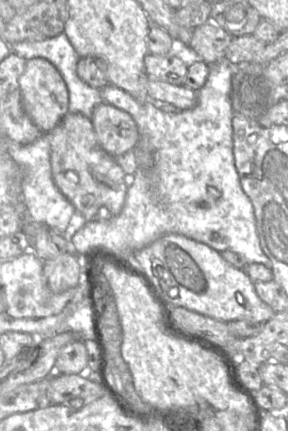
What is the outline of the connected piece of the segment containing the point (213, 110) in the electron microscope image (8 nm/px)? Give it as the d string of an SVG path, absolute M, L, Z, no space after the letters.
M222 59L217 63L210 65L210 71L207 80L204 86L197 91L197 100L198 100L197 105L194 108L178 111L176 113L166 113L162 111L159 108L159 104L150 99L147 100L146 102L139 102L124 90L111 84L107 84L100 89L100 94L103 99L103 102L113 105L118 109L124 110L125 112L131 115L131 117L134 119L137 125L139 132L139 139L140 137L149 139L149 143L151 144L154 150L155 165L150 171L142 171L140 169L137 169L135 174L132 177L130 177L131 185L126 193L126 199L123 209L118 215L112 216L108 219L87 221L78 231L76 231L69 238L72 245L72 251L74 253L76 253L77 255L85 255L85 253L87 253L87 254L95 255L97 257L106 255L126 264L137 265L136 261L133 259L134 253L136 251L150 245L151 243L153 243L163 235L174 233L174 234L184 235L195 241L204 243L218 252L222 252L224 250L231 250L233 252L239 253L245 257L245 259L247 260L247 264L261 263L272 270L272 263L270 259L265 255L265 253L263 252L260 246L259 237L256 231L256 219L254 215L252 202L242 189L239 175L235 166L235 160L233 154L233 127L232 127L232 119L234 113L232 110L232 105L230 100L231 81L235 70L236 67L234 65L231 65L229 62L225 61L225 59Z

